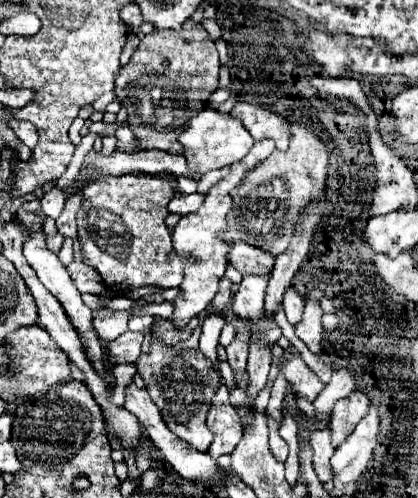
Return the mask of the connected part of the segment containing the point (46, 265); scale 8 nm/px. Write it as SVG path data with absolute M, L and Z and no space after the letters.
M25 232L25 236L27 236L27 240L25 240L23 252L25 252L25 258L27 258L29 266L37 272L39 280L43 282L43 286L61 302L61 306L65 308L65 314L69 316L69 320L73 320L73 328L77 328L77 332L79 332L79 336L81 336L81 344L83 344L85 354L89 356L89 362L93 364L93 368L99 372L99 376L105 374L105 372L101 372L101 368L105 368L105 364L103 364L105 352L103 352L101 342L99 342L99 336L97 336L97 332L95 332L95 328L93 328L93 324L91 324L93 312L83 304L81 294L79 294L79 290L75 288L75 284L71 282L67 268L59 262L59 258L57 258L53 252L47 250L47 246L45 246L45 232L33 234L33 238L29 238L29 232Z

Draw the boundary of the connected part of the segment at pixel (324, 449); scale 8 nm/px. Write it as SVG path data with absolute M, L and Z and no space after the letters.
M319 430L309 438L309 444L313 448L313 468L317 472L317 478L321 482L327 482L333 478L331 472L331 464L329 458L333 456L333 446L331 446L331 438L329 438L329 430Z

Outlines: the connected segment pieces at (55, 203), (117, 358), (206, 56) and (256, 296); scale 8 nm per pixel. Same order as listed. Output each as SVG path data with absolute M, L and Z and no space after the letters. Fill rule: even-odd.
M51 186L45 190L43 198L41 198L41 206L43 206L43 212L51 218L57 218L63 210L63 204L65 204L65 194L61 188L57 186Z
M127 330L107 344L107 356L113 360L113 364L135 364L141 354L137 352L141 348L141 338L141 334L131 334L131 330Z
M187 20L181 30L153 30L139 42L129 64L123 66L115 78L115 94L127 110L127 124L141 150L181 154L183 148L177 142L179 134L187 128L187 120L207 106L209 98L205 98L205 94L213 94L217 84L217 48L201 24ZM173 98L179 98L181 104L173 106Z
M243 276L239 290L233 296L233 314L245 322L259 322L263 314L263 298L269 276Z

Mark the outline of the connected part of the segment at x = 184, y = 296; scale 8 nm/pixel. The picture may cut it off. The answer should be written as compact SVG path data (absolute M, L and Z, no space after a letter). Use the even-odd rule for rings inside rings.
M265 138L261 142L257 142L253 146L253 150L239 162L231 164L231 172L225 180L221 180L215 188L211 188L211 192L205 196L205 202L201 204L201 208L197 212L187 214L185 218L179 220L179 224L175 226L171 238L173 238L173 252L177 256L181 256L185 260L185 272L183 272L183 282L179 286L179 294L173 298L173 326L175 328L183 328L193 316L199 316L207 310L207 306L211 304L213 296L217 294L219 288L219 280L225 276L225 268L227 268L227 252L229 252L229 244L219 240L217 234L227 230L227 222L225 216L231 210L231 196L229 190L233 190L235 186L239 186L239 182L243 180L245 172L251 170L257 162L261 162L263 158L267 158L271 152L275 150L275 142ZM191 258L197 258L199 262L193 264Z

